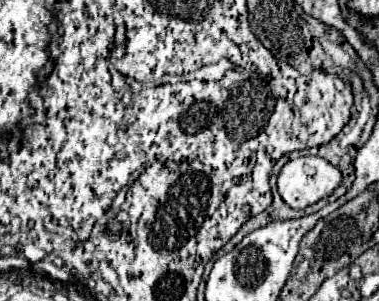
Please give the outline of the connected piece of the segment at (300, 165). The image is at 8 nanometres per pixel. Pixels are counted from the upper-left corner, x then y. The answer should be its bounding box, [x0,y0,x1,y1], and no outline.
[278,155,340,209]

